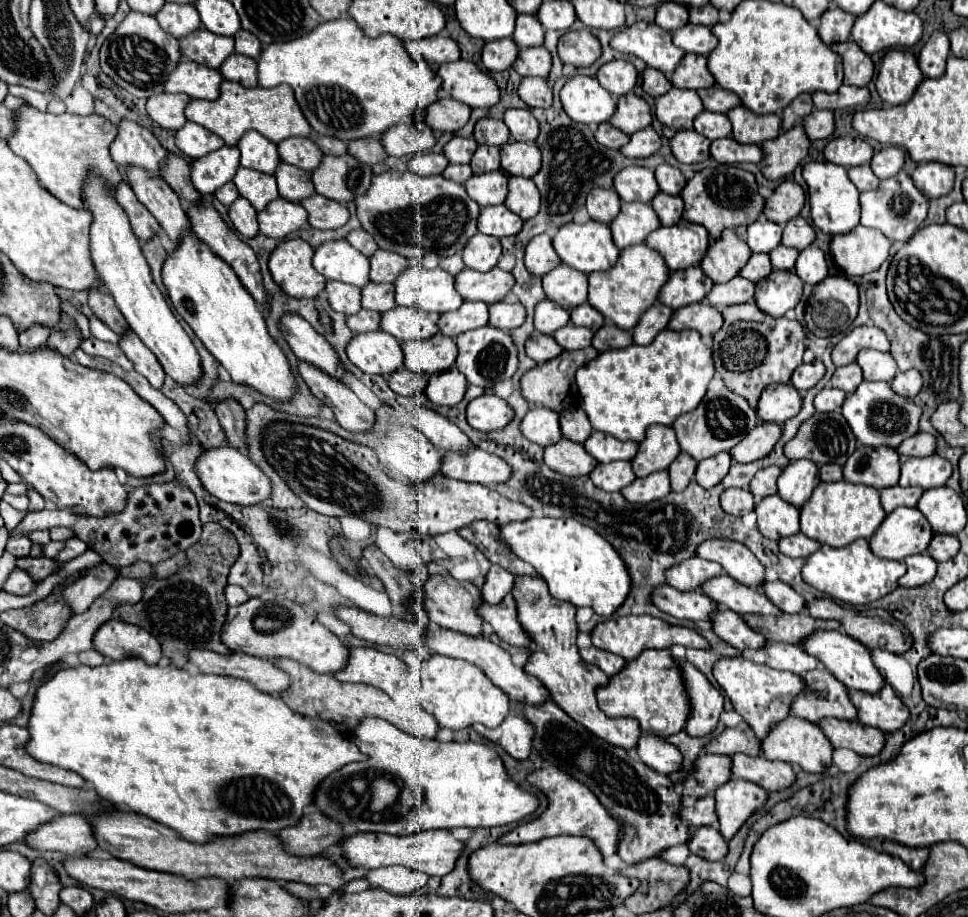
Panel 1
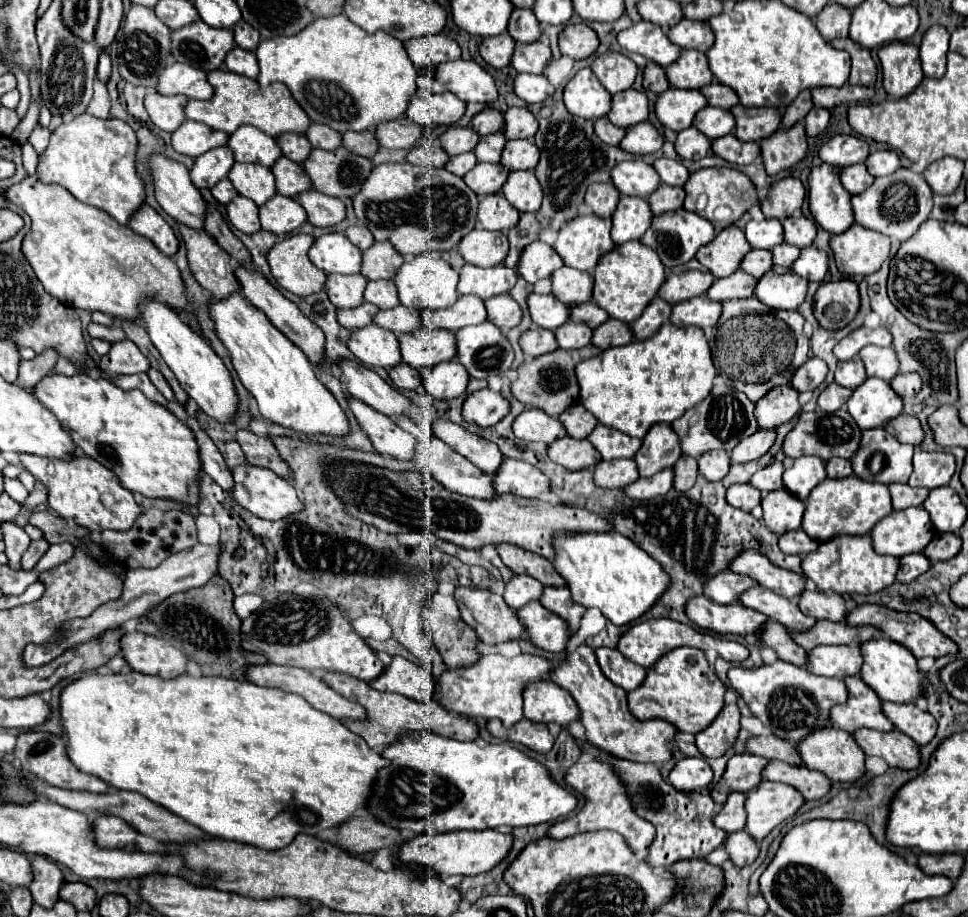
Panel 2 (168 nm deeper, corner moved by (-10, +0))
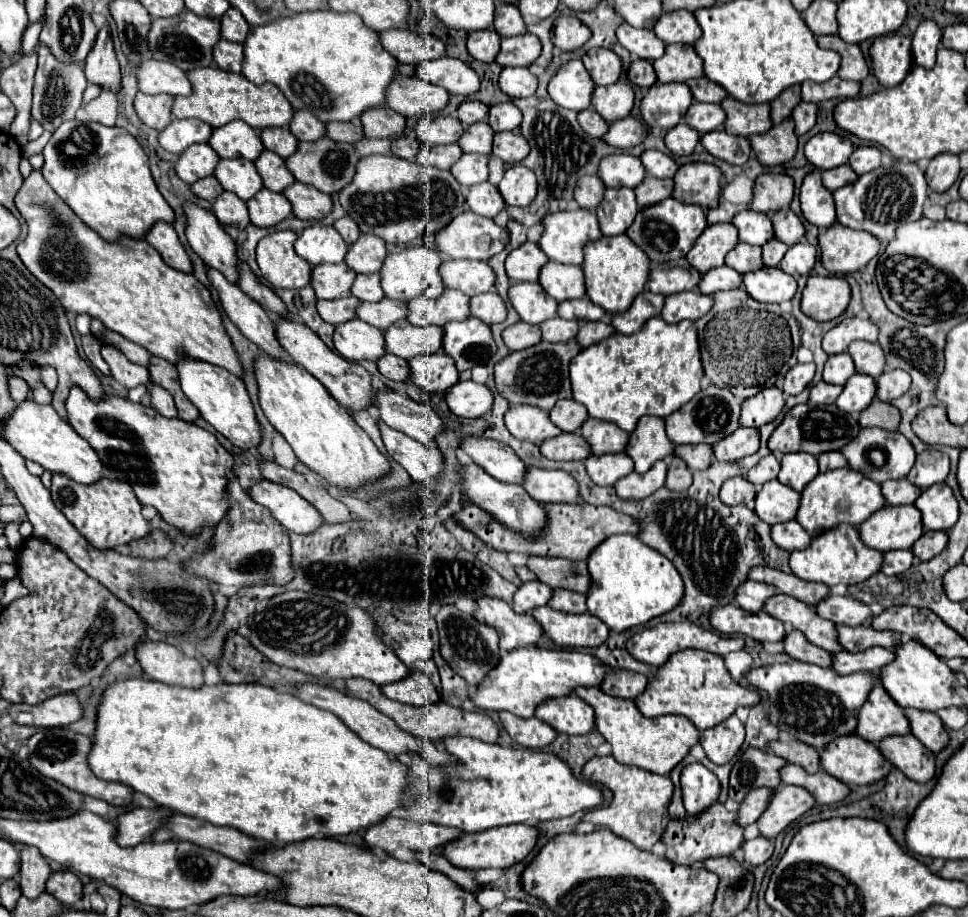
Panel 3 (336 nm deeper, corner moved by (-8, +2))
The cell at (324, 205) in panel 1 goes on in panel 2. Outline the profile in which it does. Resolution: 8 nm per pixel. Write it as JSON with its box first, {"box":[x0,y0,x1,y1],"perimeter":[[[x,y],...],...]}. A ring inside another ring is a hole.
{"box":[297,188,345,228],"perimeter":[[[315,188],[301,192],[297,196],[297,202],[305,208],[307,220],[313,226],[321,226],[321,228],[335,226],[345,218],[345,204],[339,198],[331,198],[317,192]]]}

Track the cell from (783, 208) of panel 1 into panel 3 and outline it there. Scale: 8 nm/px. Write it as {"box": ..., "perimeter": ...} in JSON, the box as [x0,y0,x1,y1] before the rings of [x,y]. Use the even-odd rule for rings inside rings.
{"box":[751,172,793,214],"perimeter":[[[767,172],[757,176],[751,202],[751,208],[755,212],[773,214],[775,210],[789,206],[791,200],[793,200],[793,180],[787,174]]]}

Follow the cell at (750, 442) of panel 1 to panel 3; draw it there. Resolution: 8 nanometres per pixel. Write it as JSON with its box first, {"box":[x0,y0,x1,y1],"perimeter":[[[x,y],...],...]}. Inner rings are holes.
{"box":[713,428,759,462],"perimeter":[[[739,428],[721,442],[713,446],[715,458],[725,462],[735,462],[759,450],[759,430],[757,428]]]}

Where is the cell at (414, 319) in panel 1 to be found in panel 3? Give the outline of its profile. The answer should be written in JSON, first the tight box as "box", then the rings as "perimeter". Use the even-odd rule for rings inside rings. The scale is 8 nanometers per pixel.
{"box":[357,298,407,330],"perimeter":[[[383,298],[381,302],[375,304],[361,302],[357,308],[357,318],[365,320],[367,324],[379,330],[387,330],[387,326],[407,318],[407,302],[399,302],[391,298]]]}

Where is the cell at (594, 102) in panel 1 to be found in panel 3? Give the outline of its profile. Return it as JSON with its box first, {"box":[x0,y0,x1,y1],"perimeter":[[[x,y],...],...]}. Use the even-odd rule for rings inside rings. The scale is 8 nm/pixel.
{"box":[549,60,595,110],"perimeter":[[[569,60],[549,82],[549,96],[563,108],[587,110],[591,108],[591,94],[595,92],[595,82],[587,74],[581,60]]]}

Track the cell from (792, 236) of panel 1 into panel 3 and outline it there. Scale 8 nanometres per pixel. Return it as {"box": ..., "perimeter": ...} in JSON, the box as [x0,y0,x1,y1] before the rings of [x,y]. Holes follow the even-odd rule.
{"box":[771,208,805,246],"perimeter":[[[791,208],[777,210],[771,216],[771,220],[773,220],[773,230],[775,230],[775,238],[777,240],[785,242],[787,246],[793,246],[793,244],[803,240],[803,236],[805,236],[803,222]]]}

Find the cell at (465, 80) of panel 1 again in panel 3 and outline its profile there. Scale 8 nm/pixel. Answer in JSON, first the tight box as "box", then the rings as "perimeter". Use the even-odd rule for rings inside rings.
{"box":[417,56,481,96],"perimeter":[[[451,56],[439,60],[427,60],[419,64],[417,76],[421,76],[429,84],[443,86],[449,94],[471,96],[481,88],[481,80],[477,72],[469,64]]]}

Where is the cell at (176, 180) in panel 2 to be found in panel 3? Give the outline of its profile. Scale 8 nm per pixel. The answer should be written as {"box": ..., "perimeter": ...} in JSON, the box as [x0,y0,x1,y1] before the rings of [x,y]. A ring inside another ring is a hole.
{"box":[183,202,237,284],"perimeter":[[[183,202],[183,212],[187,218],[185,236],[191,248],[207,266],[217,268],[229,282],[237,284],[237,246],[231,236],[209,210],[193,202]]]}

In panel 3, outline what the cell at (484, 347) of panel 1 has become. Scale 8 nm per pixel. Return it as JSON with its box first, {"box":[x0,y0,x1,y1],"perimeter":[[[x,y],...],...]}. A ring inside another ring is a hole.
{"box":[443,318,497,372],"perimeter":[[[479,318],[447,322],[443,332],[443,352],[455,360],[459,372],[481,364],[483,356],[497,354],[493,332],[485,322],[479,322]]]}

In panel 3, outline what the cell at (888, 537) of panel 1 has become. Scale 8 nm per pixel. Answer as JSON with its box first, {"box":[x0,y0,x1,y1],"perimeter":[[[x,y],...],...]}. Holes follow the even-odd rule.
{"box":[859,506,923,552],"perimeter":[[[883,506],[859,526],[865,546],[879,552],[911,548],[923,534],[921,514],[915,506]]]}

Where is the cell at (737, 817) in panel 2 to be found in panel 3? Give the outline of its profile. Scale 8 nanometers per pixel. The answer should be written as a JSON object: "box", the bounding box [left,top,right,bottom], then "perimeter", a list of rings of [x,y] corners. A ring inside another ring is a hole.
{"box":[739,790,771,826],"perimeter":[[[749,790],[749,794],[743,798],[739,806],[739,826],[753,824],[765,810],[765,804],[771,796],[771,790]]]}

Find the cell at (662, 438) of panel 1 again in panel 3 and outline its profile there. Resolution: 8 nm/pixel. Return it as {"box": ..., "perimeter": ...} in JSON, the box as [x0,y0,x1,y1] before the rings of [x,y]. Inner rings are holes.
{"box":[627,416,675,472],"perimeter":[[[643,416],[637,428],[631,432],[627,456],[635,462],[635,472],[647,472],[657,460],[673,458],[675,444],[665,434],[665,420],[655,416]]]}

